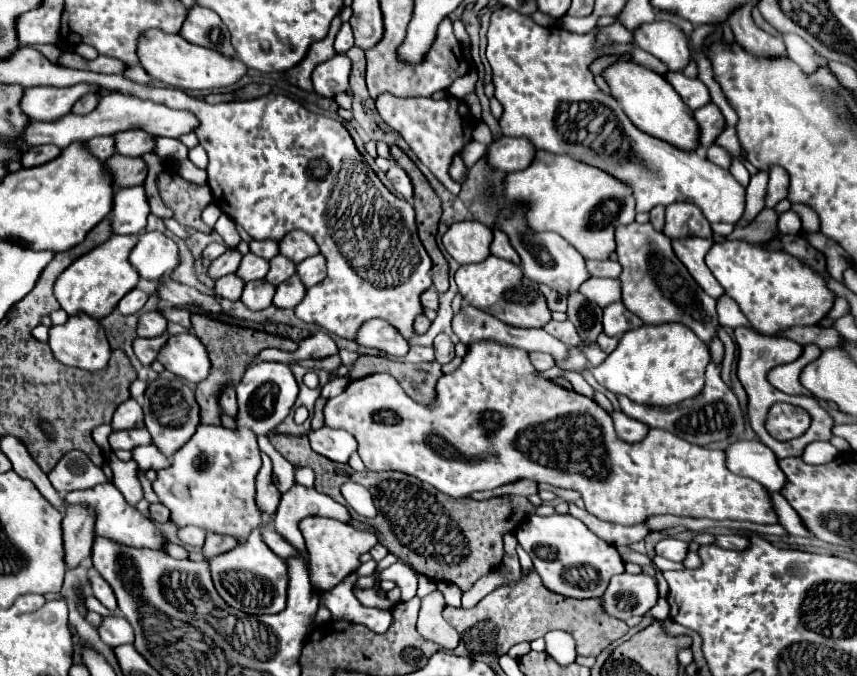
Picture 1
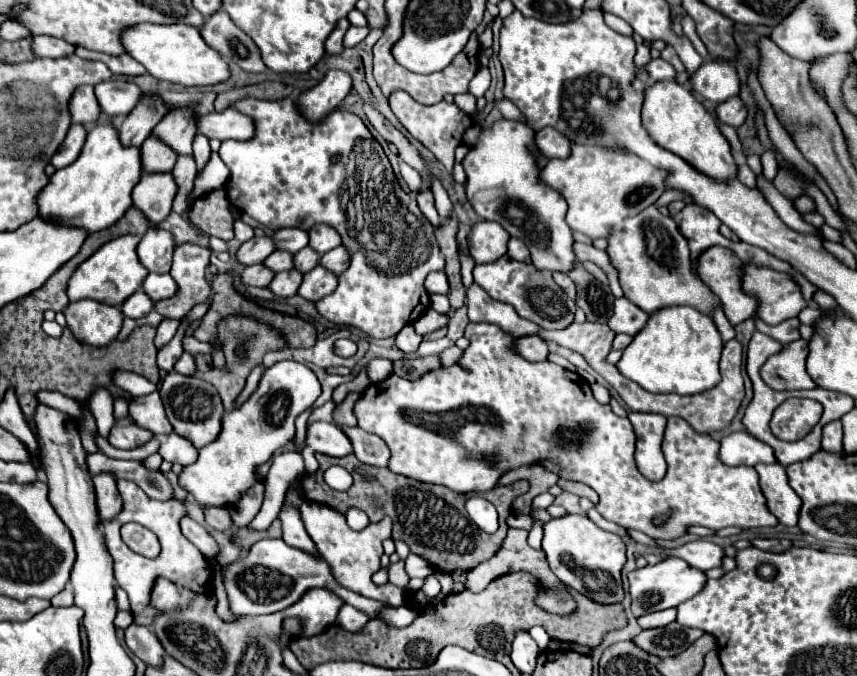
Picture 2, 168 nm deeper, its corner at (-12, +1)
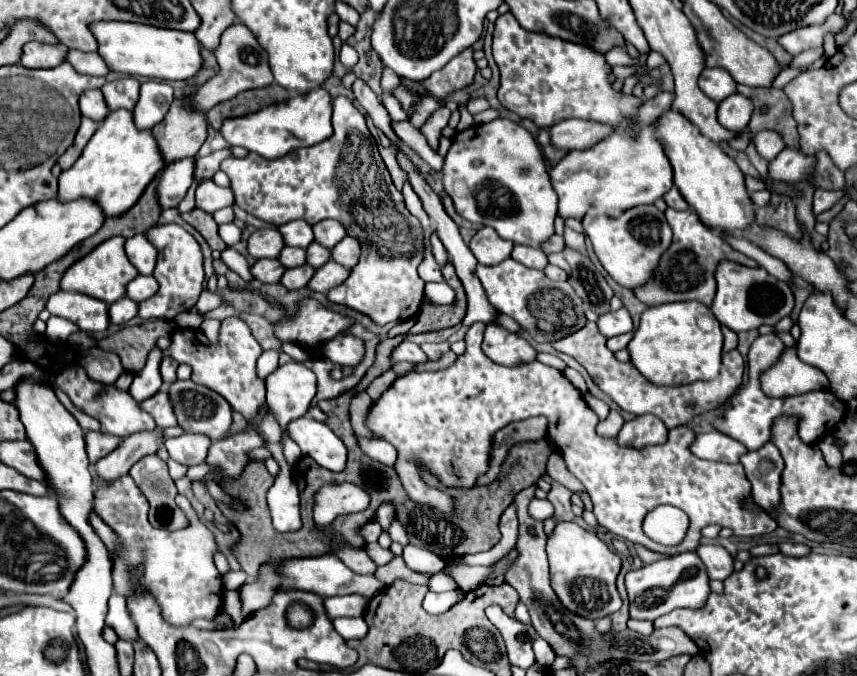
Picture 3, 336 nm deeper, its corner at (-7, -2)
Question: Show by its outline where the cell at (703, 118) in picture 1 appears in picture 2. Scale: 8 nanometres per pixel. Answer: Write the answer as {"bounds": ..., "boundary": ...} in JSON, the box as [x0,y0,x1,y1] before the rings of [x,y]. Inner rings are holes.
{"bounds":[715,97,747,127],"boundary":[[[731,97],[725,103],[715,107],[715,115],[717,115],[717,119],[721,123],[739,127],[745,121],[745,117],[747,117],[747,107],[745,107],[745,103],[739,97]]]}

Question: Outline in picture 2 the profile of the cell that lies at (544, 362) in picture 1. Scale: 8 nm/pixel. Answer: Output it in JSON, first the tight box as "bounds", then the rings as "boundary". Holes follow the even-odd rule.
{"bounds":[515,337,549,361],"boundary":[[[519,337],[515,341],[517,353],[523,355],[527,361],[547,361],[549,349],[541,337]]]}

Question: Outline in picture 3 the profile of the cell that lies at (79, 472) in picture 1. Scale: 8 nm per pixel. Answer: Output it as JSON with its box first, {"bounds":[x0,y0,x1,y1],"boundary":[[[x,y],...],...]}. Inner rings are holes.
{"bounds":[130,456,188,530],"boundary":[[[160,456],[140,458],[132,466],[130,476],[150,502],[148,520],[152,526],[162,530],[180,530],[188,526],[186,514],[174,502],[178,492],[168,474],[168,464]]]}

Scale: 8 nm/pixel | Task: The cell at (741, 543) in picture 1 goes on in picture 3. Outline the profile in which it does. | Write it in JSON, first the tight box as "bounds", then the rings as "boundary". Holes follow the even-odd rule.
{"bounds":[780,542,812,556],"boundary":[[[782,542],[780,550],[782,550],[782,554],[788,554],[788,556],[808,556],[812,552],[810,546],[794,544],[794,542]]]}

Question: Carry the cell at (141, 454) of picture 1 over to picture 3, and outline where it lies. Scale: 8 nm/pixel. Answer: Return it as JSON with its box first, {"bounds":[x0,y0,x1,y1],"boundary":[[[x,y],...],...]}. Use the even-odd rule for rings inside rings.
{"bounds":[166,434,212,466],"boundary":[[[182,434],[178,438],[168,438],[166,450],[170,452],[170,458],[174,458],[176,462],[194,466],[194,464],[202,464],[206,460],[210,444],[212,444],[212,440],[208,436]]]}

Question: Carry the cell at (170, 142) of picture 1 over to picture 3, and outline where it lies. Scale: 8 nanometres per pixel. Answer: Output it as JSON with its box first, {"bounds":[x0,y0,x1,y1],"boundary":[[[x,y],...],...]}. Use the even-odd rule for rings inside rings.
{"bounds":[196,180,234,214],"boundary":[[[206,180],[198,186],[196,190],[196,208],[212,214],[224,206],[232,206],[234,204],[234,196],[230,190],[216,186],[214,182]]]}

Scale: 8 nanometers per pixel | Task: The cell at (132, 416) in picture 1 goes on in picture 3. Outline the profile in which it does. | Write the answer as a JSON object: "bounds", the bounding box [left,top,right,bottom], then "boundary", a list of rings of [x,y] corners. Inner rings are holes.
{"bounds":[140,386,178,428],"boundary":[[[164,386],[164,390],[160,390],[158,394],[154,394],[152,398],[144,400],[140,404],[148,414],[154,416],[156,426],[158,428],[168,428],[168,426],[178,426],[174,410],[172,410],[172,402],[168,398],[168,386]]]}

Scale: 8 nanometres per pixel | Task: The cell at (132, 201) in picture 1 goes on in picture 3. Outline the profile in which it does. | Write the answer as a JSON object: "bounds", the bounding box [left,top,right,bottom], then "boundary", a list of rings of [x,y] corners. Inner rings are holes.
{"bounds":[158,158,196,208],"boundary":[[[194,158],[178,160],[164,170],[164,174],[158,180],[158,198],[162,208],[174,208],[180,204],[180,200],[184,198],[194,180],[194,170],[196,170]]]}

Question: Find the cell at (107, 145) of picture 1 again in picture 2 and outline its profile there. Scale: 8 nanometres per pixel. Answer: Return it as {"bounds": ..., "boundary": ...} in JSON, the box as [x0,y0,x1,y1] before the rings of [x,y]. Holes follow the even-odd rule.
{"bounds":[119,93,165,147],"boundary":[[[157,93],[143,95],[143,103],[137,103],[137,107],[123,119],[119,127],[119,139],[123,147],[141,147],[141,143],[149,137],[151,129],[163,119],[165,107],[163,97]]]}

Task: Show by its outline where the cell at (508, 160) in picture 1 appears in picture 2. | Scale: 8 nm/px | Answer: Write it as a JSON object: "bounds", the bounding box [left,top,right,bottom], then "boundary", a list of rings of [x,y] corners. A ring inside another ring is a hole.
{"bounds":[535,127,571,159],"boundary":[[[545,127],[535,133],[535,147],[537,147],[539,155],[543,155],[547,159],[555,159],[555,157],[561,159],[561,157],[569,155],[571,141],[565,139],[557,129]]]}

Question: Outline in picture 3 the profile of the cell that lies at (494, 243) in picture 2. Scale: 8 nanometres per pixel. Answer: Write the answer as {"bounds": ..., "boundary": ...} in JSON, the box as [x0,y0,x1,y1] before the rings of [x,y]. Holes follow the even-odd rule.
{"bounds":[470,228,514,264],"boundary":[[[492,228],[478,230],[470,242],[470,250],[480,264],[500,264],[502,260],[510,258],[512,248],[514,242],[502,240]]]}

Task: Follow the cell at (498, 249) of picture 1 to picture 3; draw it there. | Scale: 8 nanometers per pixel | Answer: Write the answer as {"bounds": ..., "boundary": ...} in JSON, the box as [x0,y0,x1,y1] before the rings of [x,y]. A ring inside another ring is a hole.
{"bounds":[512,244,548,270],"boundary":[[[520,244],[514,246],[512,258],[516,262],[522,262],[528,268],[538,268],[538,270],[544,270],[546,264],[548,264],[548,258],[546,258],[546,254],[542,250],[530,248],[530,246],[520,246]]]}

